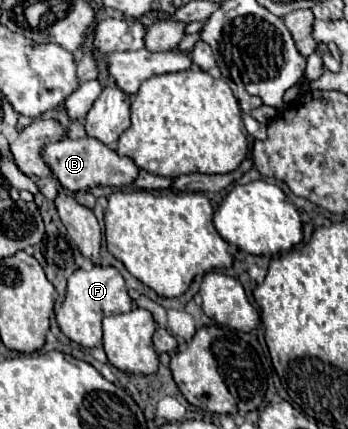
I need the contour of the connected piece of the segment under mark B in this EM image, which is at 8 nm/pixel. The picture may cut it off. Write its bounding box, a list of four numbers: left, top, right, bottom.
[45,137,139,191]

